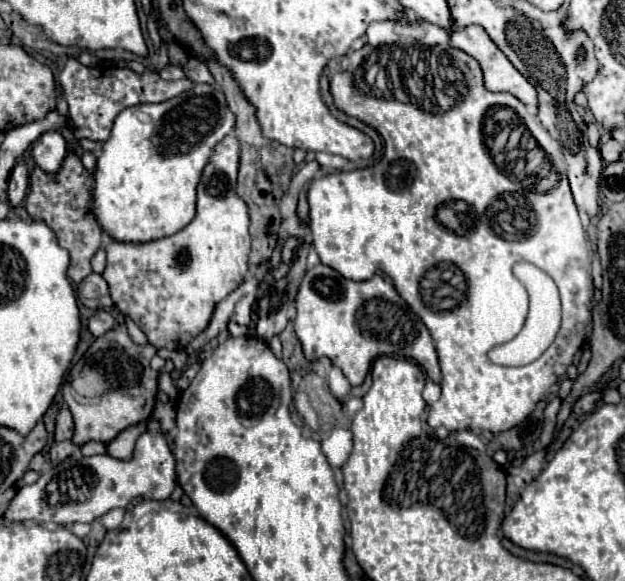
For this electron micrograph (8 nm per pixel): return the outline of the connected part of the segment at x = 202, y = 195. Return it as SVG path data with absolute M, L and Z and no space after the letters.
M228 134L220 140L204 166L198 184L198 202L194 220L174 236L148 242L148 244L122 244L110 242L108 264L104 270L104 280L110 286L110 296L118 314L128 316L148 338L152 346L160 348L186 348L200 332L204 332L212 320L216 304L222 302L230 292L234 292L246 272L250 254L250 234L248 234L248 208L236 194L236 174L238 174L238 140Z

